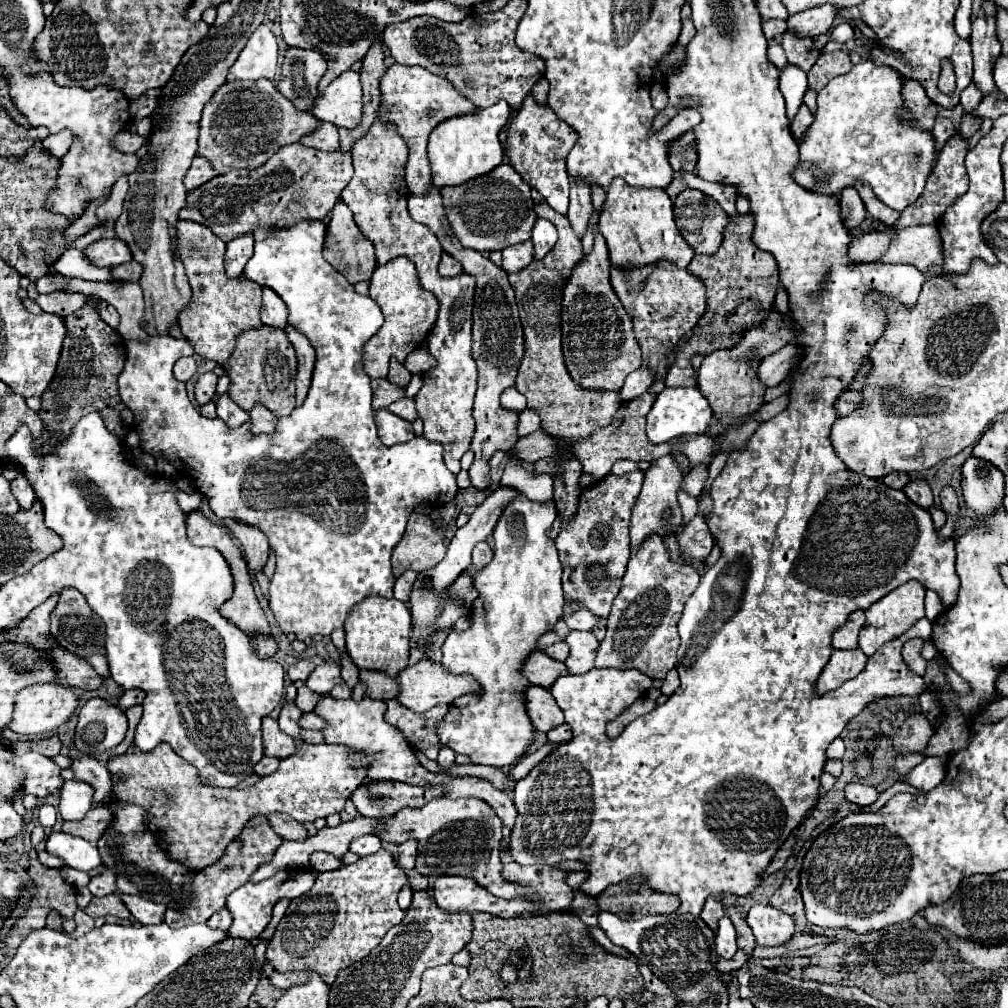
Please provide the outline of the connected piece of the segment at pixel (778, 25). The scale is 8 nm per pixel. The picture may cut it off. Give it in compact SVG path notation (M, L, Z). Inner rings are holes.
M763 19L763 31L765 31L765 37L767 39L773 39L775 35L779 35L779 31L785 31L787 29L787 23L785 21L767 21Z

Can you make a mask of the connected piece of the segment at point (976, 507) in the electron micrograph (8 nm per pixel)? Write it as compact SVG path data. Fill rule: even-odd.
M969 457L963 463L961 473L963 473L961 489L965 505L983 519L995 515L995 511L1003 507L1003 497L1005 497L1003 473L995 469L995 465L979 457Z

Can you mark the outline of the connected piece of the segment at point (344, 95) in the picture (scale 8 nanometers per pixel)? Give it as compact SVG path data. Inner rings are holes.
M341 73L313 105L313 115L321 121L329 121L337 127L355 129L363 117L363 91L359 73Z

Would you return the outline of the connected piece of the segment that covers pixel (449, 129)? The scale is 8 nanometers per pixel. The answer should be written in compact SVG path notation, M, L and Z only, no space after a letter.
M499 99L495 105L487 109L475 109L473 115L467 113L463 117L451 117L439 123L429 135L429 149L427 149L431 169L433 169L433 185L439 189L445 185L461 185L501 165L503 149L497 135L507 123L509 113L511 107L507 105L507 101Z

